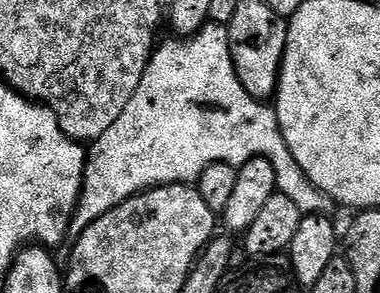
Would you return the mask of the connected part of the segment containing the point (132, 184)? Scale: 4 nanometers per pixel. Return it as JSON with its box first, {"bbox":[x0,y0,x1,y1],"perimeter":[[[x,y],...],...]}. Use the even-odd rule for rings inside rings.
{"bbox":[63,24,334,248],"perimeter":[[[209,24],[196,34],[172,36],[169,42],[163,42],[153,49],[146,72],[134,96],[130,96],[130,104],[122,108],[122,116],[118,116],[118,120],[114,120],[114,124],[110,124],[110,128],[102,132],[98,141],[87,147],[82,192],[63,245],[68,248],[73,246],[82,232],[86,232],[86,228],[90,228],[94,220],[98,220],[98,216],[106,216],[110,208],[118,208],[118,204],[130,200],[134,195],[151,190],[153,186],[195,183],[202,172],[210,168],[210,164],[219,162],[239,168],[255,158],[270,160],[276,173],[276,189],[279,193],[290,196],[290,200],[298,204],[305,216],[327,215],[334,203],[309,180],[302,168],[298,168],[298,160],[294,160],[282,136],[275,109],[267,101],[250,96],[250,92],[242,88],[242,80],[238,80],[230,52],[227,25]]]}

